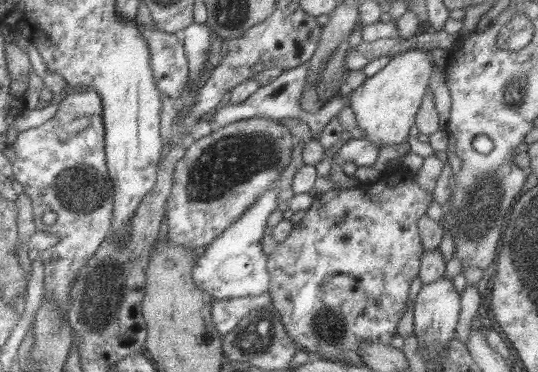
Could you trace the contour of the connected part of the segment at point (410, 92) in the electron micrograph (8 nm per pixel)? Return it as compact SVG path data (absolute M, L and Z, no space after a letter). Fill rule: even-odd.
M408 50L394 55L385 68L350 94L350 106L354 110L363 138L378 149L404 143L420 110L426 88L432 77L434 62L430 52Z

